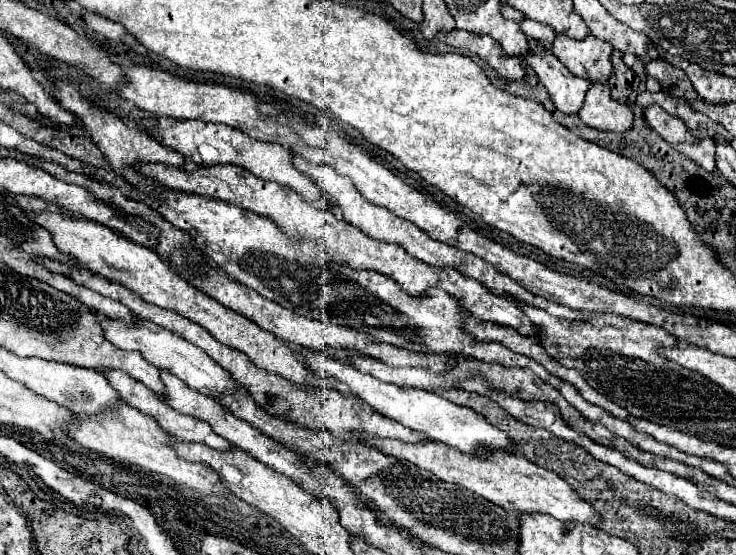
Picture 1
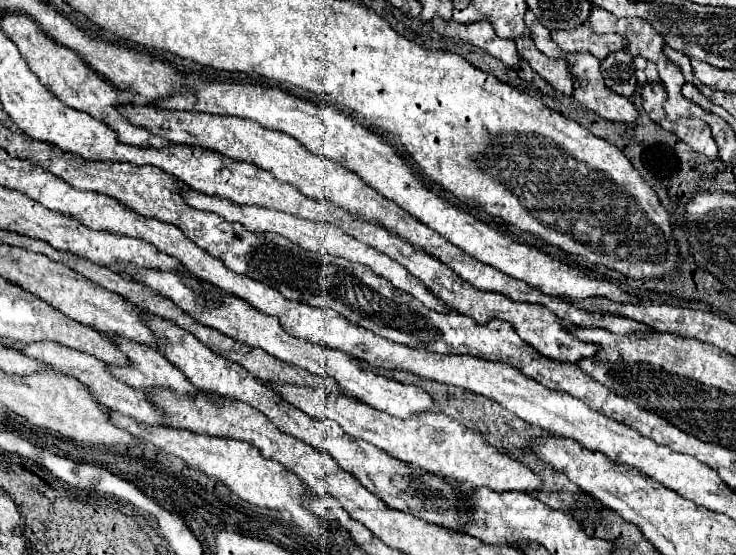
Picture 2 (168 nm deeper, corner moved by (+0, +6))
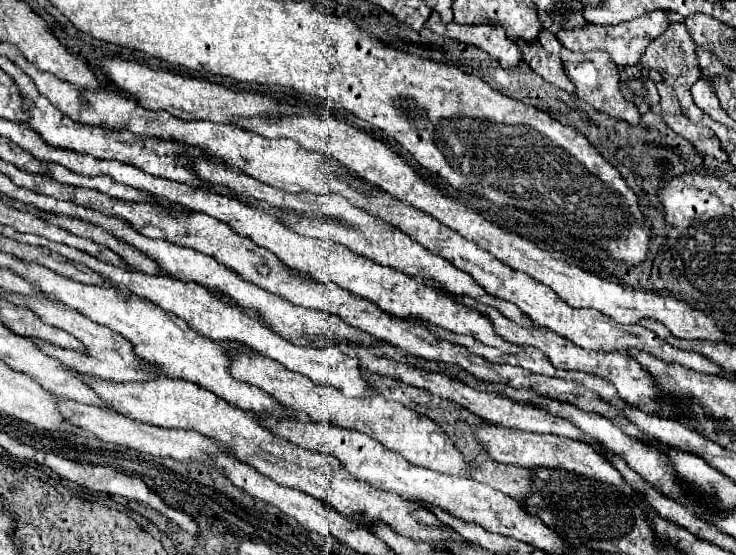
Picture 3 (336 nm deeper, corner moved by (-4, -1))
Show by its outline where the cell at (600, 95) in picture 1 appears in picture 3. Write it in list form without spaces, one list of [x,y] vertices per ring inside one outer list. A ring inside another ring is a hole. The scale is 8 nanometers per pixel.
[[[561,49],[559,57],[563,61],[565,73],[569,75],[569,79],[575,83],[577,87],[577,97],[589,105],[593,105],[597,111],[603,111],[611,117],[623,119],[629,125],[637,125],[639,123],[639,111],[633,103],[629,103],[619,89],[619,69],[617,65],[611,61],[611,57],[605,51],[587,51],[587,53],[573,53],[569,49]]]

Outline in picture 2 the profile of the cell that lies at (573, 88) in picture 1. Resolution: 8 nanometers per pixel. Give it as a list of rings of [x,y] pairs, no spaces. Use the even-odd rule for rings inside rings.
[[[517,38],[515,44],[519,54],[541,78],[545,78],[555,90],[563,92],[565,96],[573,94],[573,76],[569,76],[569,66],[565,64],[565,60],[553,60],[547,58],[543,52],[537,52],[531,38]]]

